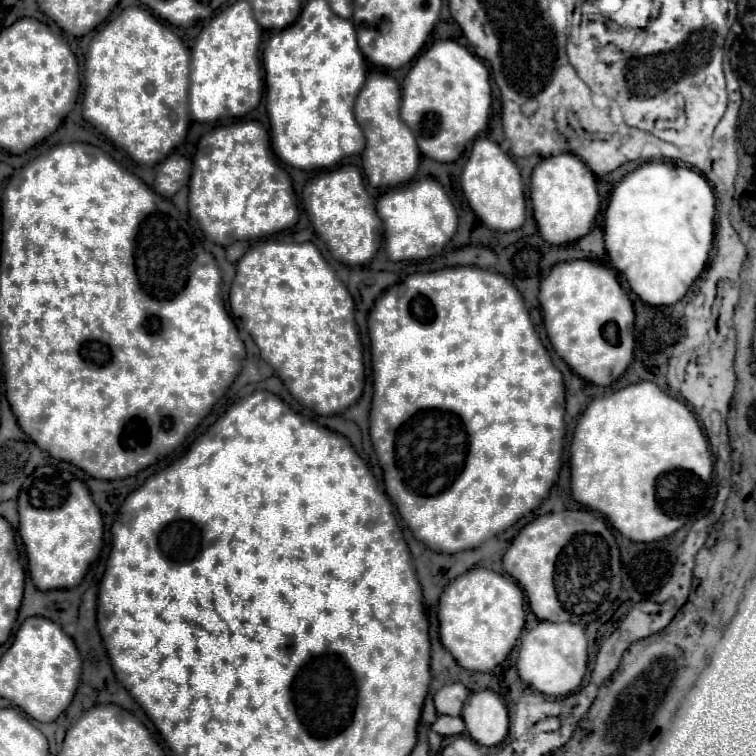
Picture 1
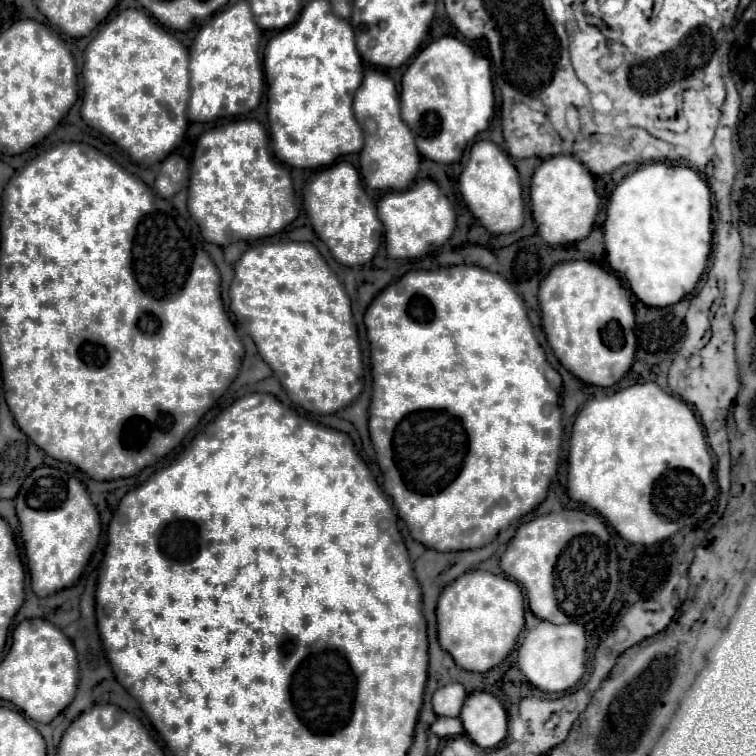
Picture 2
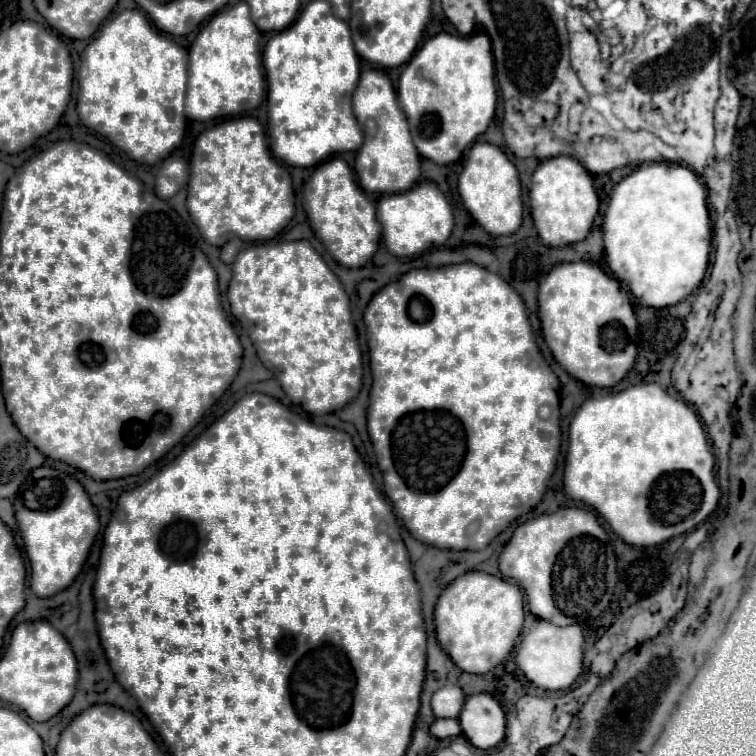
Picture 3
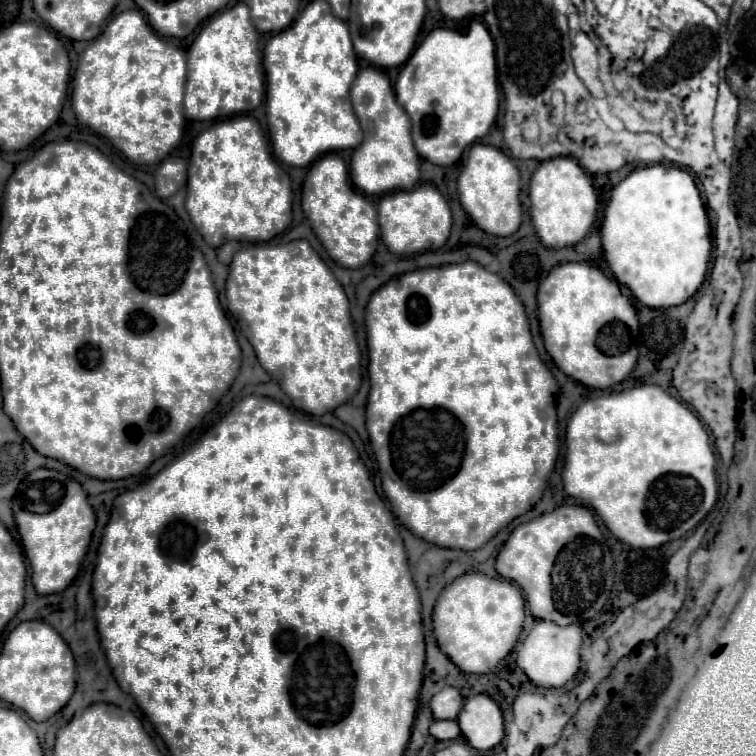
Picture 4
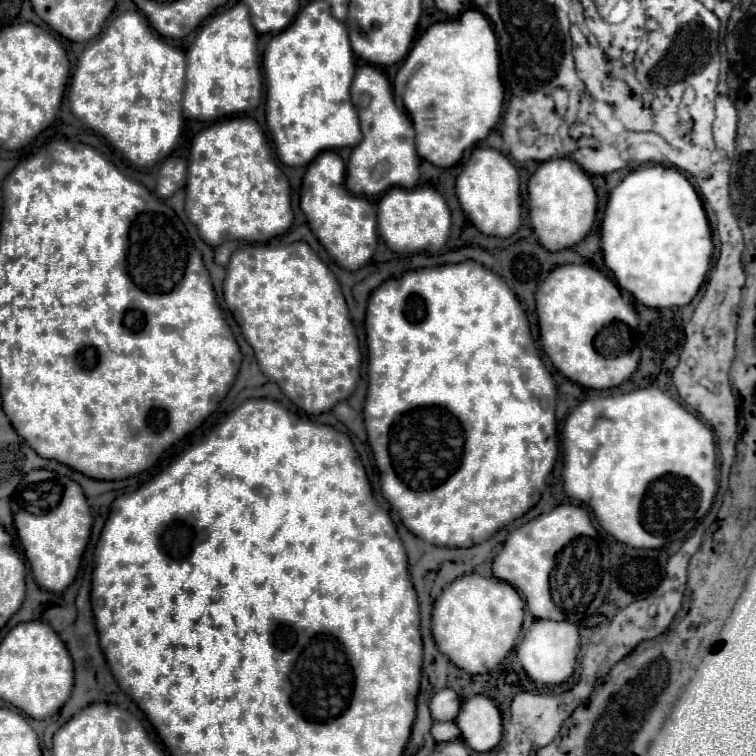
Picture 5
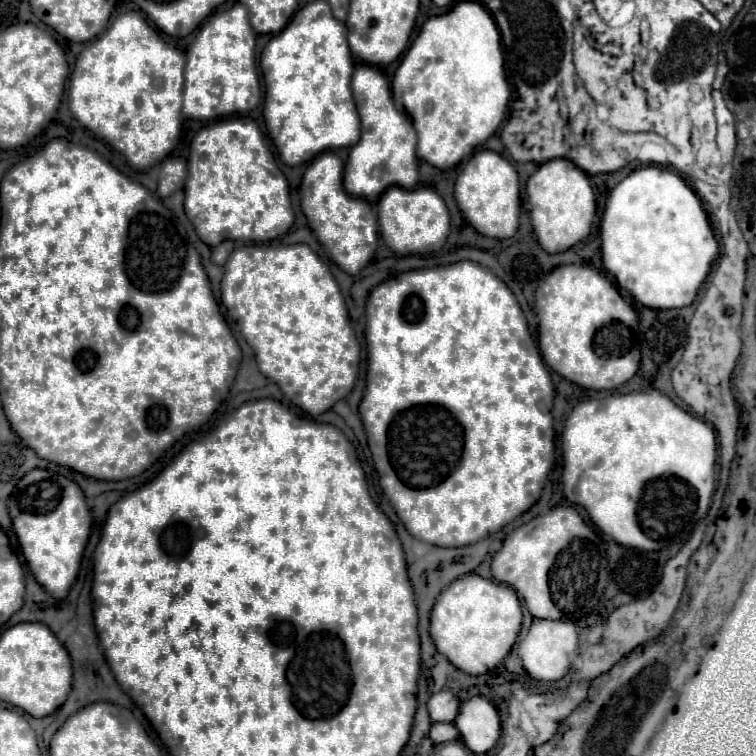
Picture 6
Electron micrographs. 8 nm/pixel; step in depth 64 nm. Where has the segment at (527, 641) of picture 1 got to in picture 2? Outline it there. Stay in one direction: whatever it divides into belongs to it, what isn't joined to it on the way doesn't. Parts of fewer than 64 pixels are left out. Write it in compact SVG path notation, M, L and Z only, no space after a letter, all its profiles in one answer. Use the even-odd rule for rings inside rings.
M540 622L524 636L522 644L518 646L518 666L520 666L522 674L526 676L526 680L530 684L534 684L536 688L540 688L544 692L564 692L564 690L576 686L584 674L584 660L586 660L586 636L584 636L584 628L580 624L556 626L552 622Z

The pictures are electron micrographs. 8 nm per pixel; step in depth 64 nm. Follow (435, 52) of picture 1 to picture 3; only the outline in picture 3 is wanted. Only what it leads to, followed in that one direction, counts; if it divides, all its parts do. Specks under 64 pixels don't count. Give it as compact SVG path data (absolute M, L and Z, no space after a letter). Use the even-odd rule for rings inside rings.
M440 32L432 36L406 64L404 72L400 74L398 85L394 86L394 92L396 92L398 106L408 116L412 140L418 152L436 164L456 162L466 150L466 146L470 146L476 136L486 132L486 128L495 117L497 95L494 58L492 58L492 46L488 36L484 32L476 32L468 38L450 36L448 32Z

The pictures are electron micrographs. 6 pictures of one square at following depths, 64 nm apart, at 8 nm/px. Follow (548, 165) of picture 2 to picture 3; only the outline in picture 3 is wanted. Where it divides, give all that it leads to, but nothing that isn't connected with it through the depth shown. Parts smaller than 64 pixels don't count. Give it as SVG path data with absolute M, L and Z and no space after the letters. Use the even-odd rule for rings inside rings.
M556 156L540 162L532 174L530 210L538 236L546 246L568 246L584 240L598 214L598 196L594 192L592 174L572 156Z

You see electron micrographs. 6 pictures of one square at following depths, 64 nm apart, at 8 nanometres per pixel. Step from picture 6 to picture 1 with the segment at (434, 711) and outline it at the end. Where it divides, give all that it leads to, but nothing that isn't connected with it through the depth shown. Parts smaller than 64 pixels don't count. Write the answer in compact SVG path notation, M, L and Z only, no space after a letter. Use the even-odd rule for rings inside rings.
M460 682L454 684L446 684L442 686L436 694L434 694L434 706L438 714L446 714L446 716L460 716L464 700L468 698L468 688Z

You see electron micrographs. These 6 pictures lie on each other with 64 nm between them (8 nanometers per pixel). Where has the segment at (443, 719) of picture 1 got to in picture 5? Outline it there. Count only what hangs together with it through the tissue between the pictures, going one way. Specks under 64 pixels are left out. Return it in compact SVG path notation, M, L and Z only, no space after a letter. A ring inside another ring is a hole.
M434 722L432 724L432 738L436 742L452 742L460 738L460 730L456 728L456 722Z

